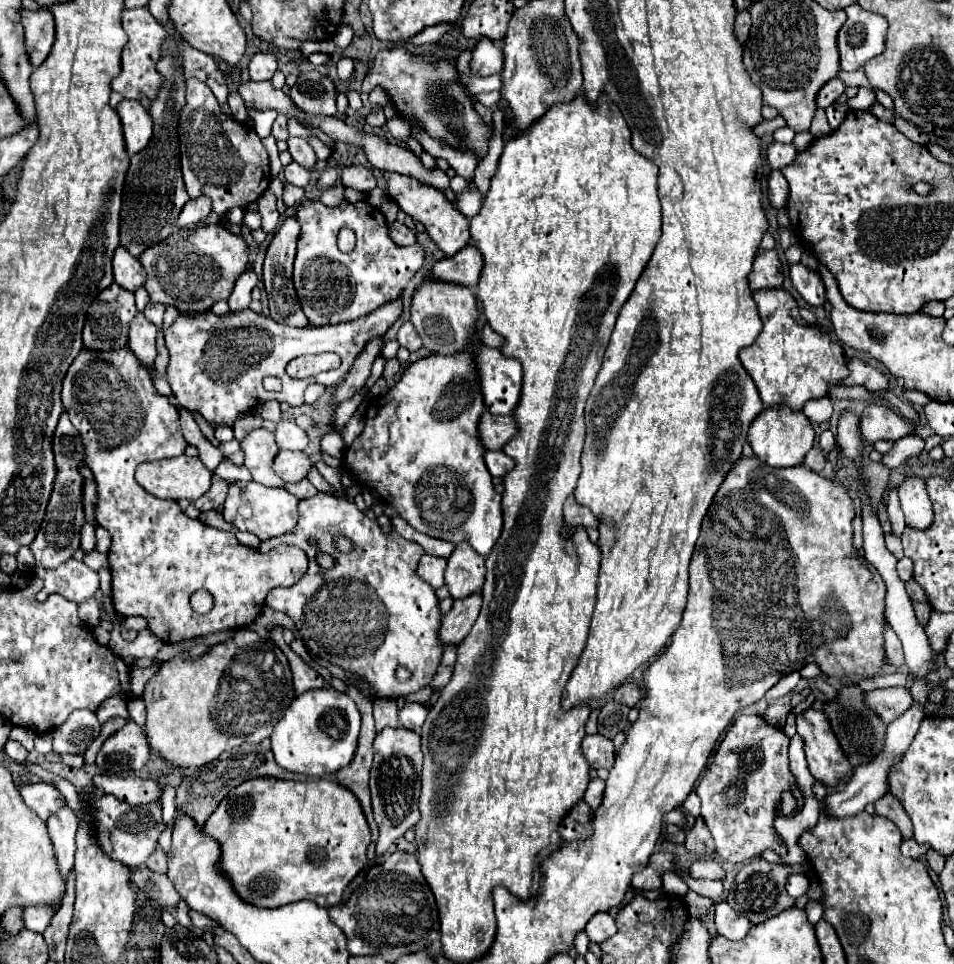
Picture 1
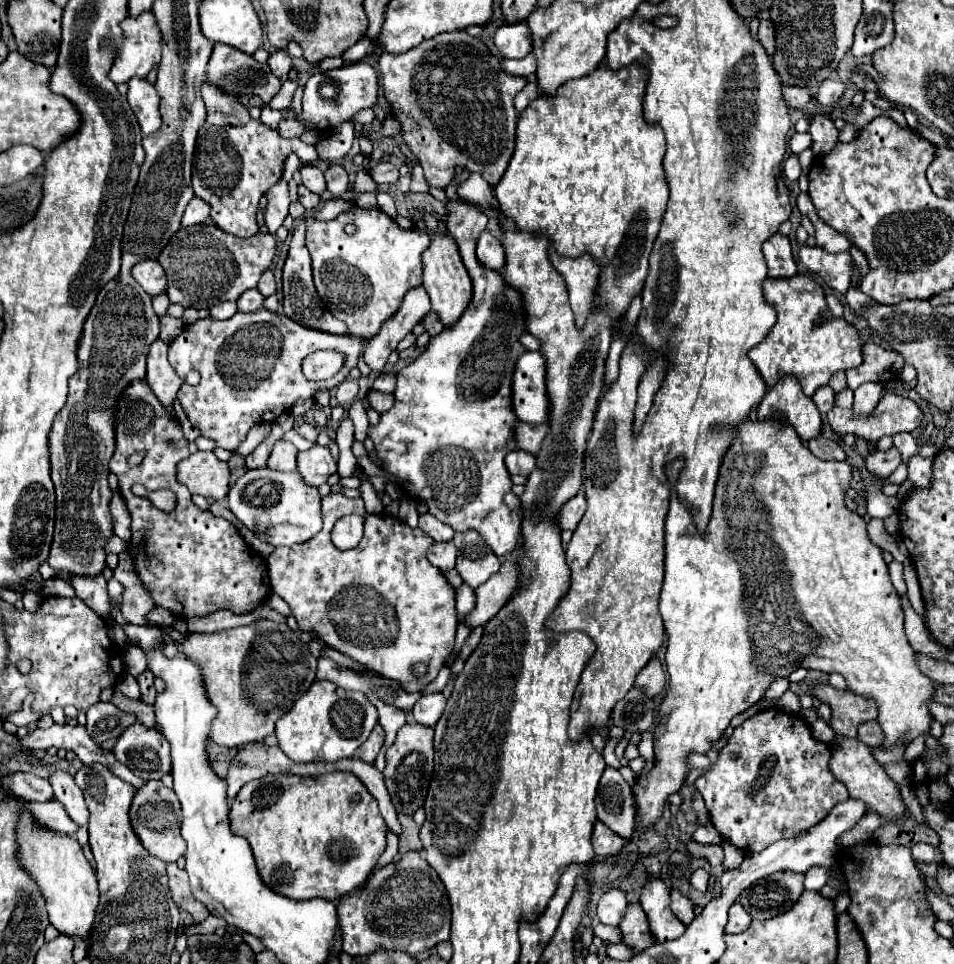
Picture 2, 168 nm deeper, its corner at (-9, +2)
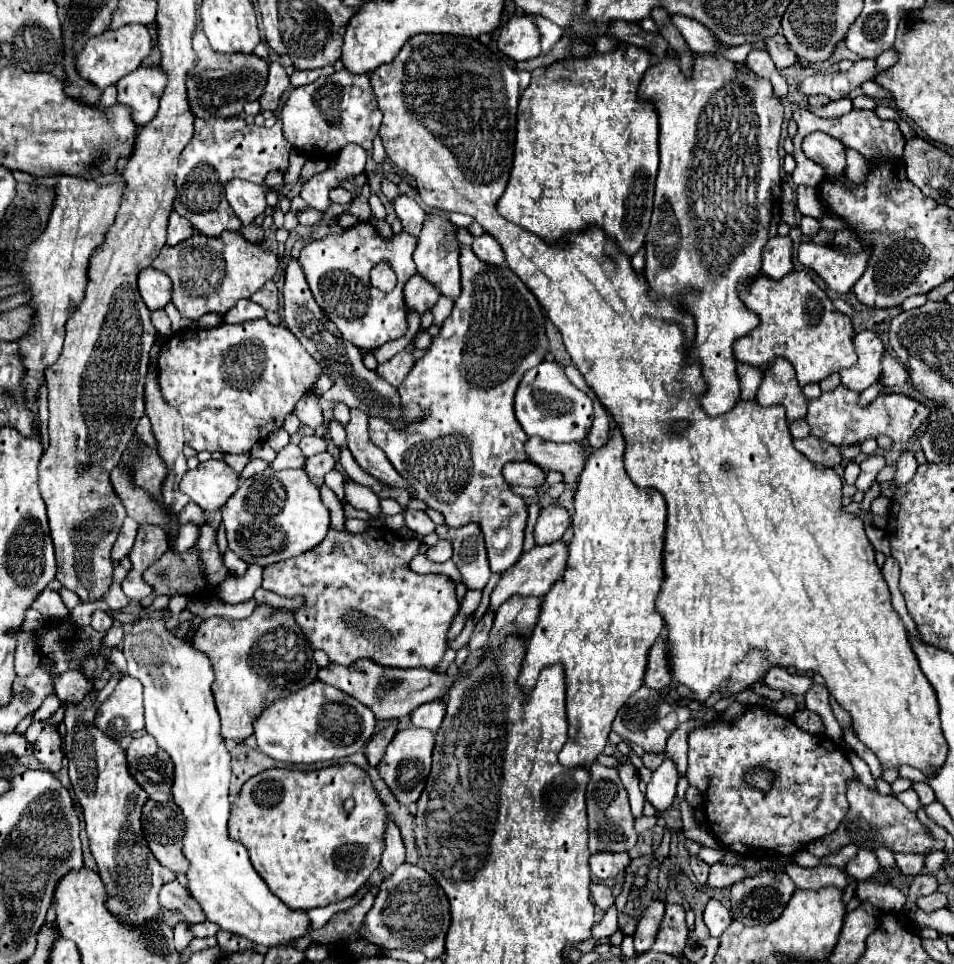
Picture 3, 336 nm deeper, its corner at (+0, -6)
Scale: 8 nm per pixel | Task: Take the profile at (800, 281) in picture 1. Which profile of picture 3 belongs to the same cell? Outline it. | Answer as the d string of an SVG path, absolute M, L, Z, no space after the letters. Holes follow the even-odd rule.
M812 241L802 243L798 249L800 263L814 269L836 293L848 293L852 289L862 277L870 255L870 247L862 247L860 253L842 253L834 247L816 245Z

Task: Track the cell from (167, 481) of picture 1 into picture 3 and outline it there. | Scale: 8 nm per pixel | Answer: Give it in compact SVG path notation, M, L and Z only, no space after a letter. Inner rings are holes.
M210 459L182 477L180 491L200 505L204 513L214 513L224 507L232 493L236 493L238 485L240 475L228 463Z

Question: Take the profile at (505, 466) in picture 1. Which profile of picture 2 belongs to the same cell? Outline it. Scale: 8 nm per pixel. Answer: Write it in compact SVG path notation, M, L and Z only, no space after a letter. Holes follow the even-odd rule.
M511 451L507 457L505 457L505 465L507 465L507 471L511 475L523 475L527 477L533 469L535 469L535 455L527 453L527 451Z

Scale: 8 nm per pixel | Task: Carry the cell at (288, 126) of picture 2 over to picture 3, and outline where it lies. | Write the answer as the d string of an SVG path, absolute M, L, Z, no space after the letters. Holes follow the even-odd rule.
M346 69L292 89L280 111L280 119L284 123L284 137L296 149L312 151L320 157L324 153L340 153L348 143L356 143L366 153L372 153L372 141L382 123L368 75L354 75Z

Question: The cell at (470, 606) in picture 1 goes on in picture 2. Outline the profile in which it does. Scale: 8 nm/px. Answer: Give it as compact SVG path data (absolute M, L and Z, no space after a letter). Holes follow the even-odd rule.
M505 561L501 569L481 587L475 589L477 603L475 607L463 617L463 623L469 629L485 625L491 617L497 615L497 611L507 603L511 593L519 587L519 573L515 561Z

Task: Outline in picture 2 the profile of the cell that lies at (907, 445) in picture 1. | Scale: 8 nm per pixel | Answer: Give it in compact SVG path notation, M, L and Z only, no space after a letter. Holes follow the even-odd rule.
M891 447L889 451L875 451L867 455L865 463L867 469L877 473L879 477L889 477L901 465L901 453L897 447Z

